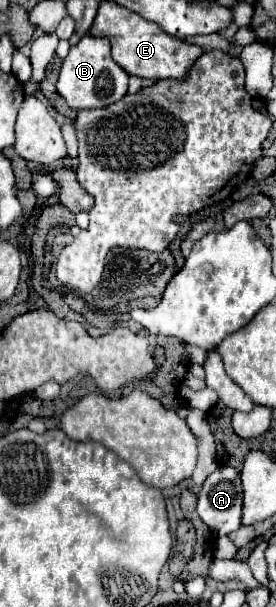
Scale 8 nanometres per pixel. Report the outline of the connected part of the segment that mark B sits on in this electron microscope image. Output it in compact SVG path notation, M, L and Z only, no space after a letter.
M84 35L78 45L70 47L68 57L62 61L56 91L66 99L70 109L102 109L120 101L128 93L128 73L114 63L106 39Z

